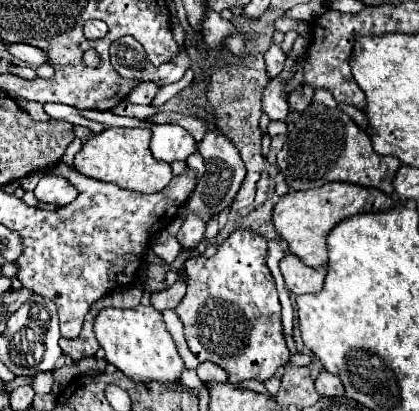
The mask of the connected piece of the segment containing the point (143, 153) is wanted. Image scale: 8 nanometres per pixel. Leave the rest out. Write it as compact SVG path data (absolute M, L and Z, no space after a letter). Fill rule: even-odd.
M109 127L99 135L91 135L83 143L83 149L73 159L73 167L85 177L109 181L123 189L131 189L139 193L157 193L171 181L173 173L171 173L171 165L161 163L151 155L149 141L151 141L151 131L147 129Z

